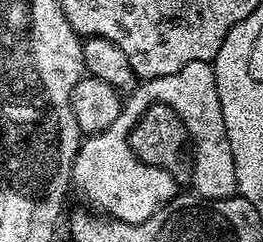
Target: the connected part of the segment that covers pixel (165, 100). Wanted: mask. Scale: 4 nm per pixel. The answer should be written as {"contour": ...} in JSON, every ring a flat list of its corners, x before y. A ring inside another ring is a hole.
{"contour":[[197,61,196,63,188,63,184,67,180,67,180,71,176,71,172,75,164,75,163,77,152,77,143,80,141,84,135,88,134,92,125,98,120,115,116,115,116,123,112,123,112,127,108,127,99,133,91,133,78,146,78,154,74,160,74,166,70,172,70,180,73,188,78,188,78,193,83,197,85,204,91,210,104,213,108,217,115,217,124,223,144,223,144,219,148,219,162,205,166,205,173,197,178,196,183,191,189,191,197,196,212,199,224,199,225,197,233,197,238,193,236,166,232,159,232,149,228,143,228,135,225,134,224,114,220,107,220,95,216,91,216,75,214,74,214,66,209,61]]}

